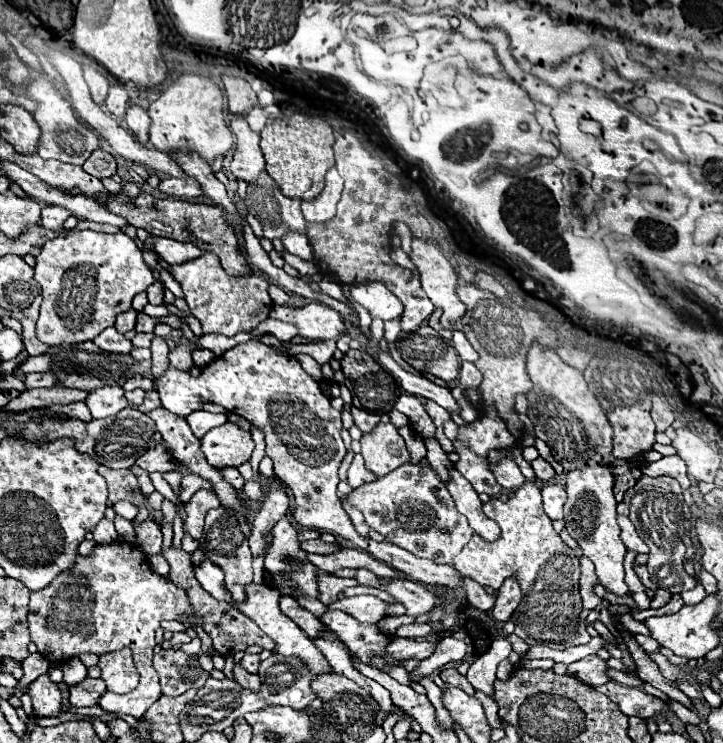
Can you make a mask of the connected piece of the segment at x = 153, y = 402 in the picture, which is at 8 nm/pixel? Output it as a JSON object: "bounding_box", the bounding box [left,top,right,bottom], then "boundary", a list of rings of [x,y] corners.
{"bounding_box":[135,390,161,412],"boundary":[[[149,390],[149,392],[145,394],[145,404],[143,404],[143,406],[135,406],[135,408],[143,410],[143,412],[149,412],[149,410],[161,408],[161,400],[159,400],[159,394],[157,394],[155,390]]]}

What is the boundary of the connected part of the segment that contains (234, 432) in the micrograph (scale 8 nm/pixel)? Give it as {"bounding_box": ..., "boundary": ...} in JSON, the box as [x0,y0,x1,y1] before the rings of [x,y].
{"bounding_box":[201,422,255,468],"boundary":[[[225,422],[223,426],[209,430],[201,438],[201,450],[207,462],[215,468],[225,466],[239,468],[251,458],[253,448],[255,444],[251,440],[251,432],[241,430],[233,422]]]}

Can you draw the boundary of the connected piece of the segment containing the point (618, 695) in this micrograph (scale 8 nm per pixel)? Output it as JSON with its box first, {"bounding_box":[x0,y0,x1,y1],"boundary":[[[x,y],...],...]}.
{"bounding_box":[611,684,665,718],"boundary":[[[613,684],[611,702],[619,706],[619,710],[625,716],[639,716],[639,718],[653,718],[659,716],[665,710],[665,702],[639,690],[639,688],[627,688],[621,684]]]}

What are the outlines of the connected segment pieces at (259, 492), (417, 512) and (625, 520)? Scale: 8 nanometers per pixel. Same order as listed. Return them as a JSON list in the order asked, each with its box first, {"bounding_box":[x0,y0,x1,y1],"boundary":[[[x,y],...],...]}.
[{"bounding_box":[245,480,263,500],"boundary":[[[249,480],[249,482],[245,482],[245,494],[251,498],[251,500],[261,500],[263,498],[263,488],[261,488],[261,484],[257,482],[257,480]]]},{"bounding_box":[349,462,471,564],"boundary":[[[407,462],[395,472],[353,490],[349,502],[361,510],[365,522],[389,542],[437,564],[451,564],[471,540],[471,526],[467,518],[457,512],[445,482],[439,480],[435,470],[427,464]]]},{"bounding_box":[619,516,649,552],"boundary":[[[619,516],[619,526],[621,526],[621,540],[623,544],[629,548],[629,550],[635,550],[635,552],[649,552],[647,544],[639,538],[633,522],[629,520],[629,516]]]}]

